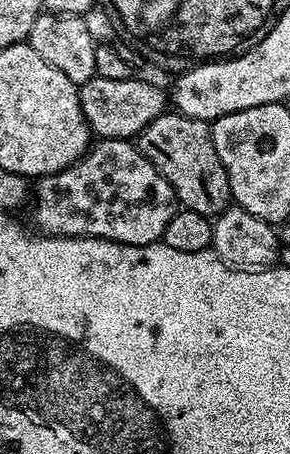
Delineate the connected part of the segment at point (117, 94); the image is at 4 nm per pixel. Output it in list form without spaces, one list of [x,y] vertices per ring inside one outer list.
[[[130,76],[123,80],[107,80],[94,77],[89,82],[84,82],[79,87],[81,97],[81,111],[89,129],[98,139],[123,138],[136,139],[151,120],[155,120],[160,114],[166,113],[167,94],[157,86],[149,82],[140,82],[136,76]]]

